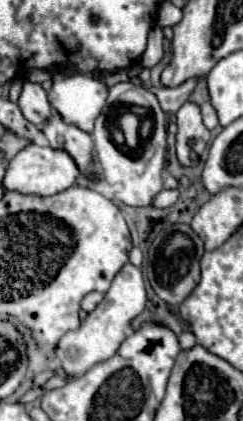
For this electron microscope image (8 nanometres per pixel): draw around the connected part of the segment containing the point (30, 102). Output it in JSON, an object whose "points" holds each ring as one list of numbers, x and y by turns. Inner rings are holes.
{"points":[[24,83,18,105,22,109,22,115,34,125,42,125,48,121,48,117,52,117,52,107,48,103,46,91,38,83]]}

